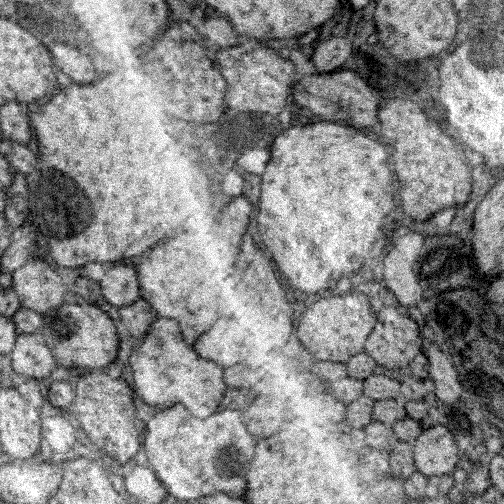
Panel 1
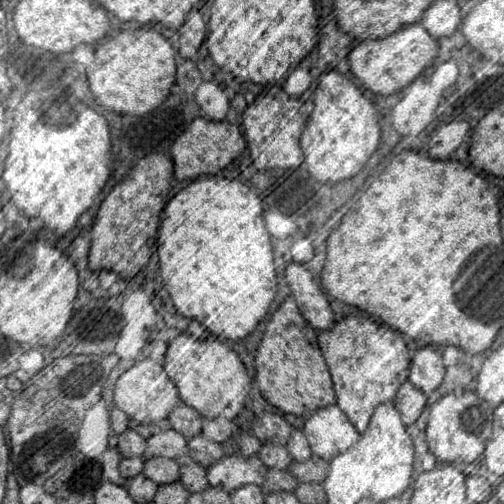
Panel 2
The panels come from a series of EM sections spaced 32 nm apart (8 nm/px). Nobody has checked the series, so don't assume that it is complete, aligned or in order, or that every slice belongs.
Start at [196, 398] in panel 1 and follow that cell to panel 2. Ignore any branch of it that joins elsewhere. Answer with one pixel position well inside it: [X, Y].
[382, 467]

